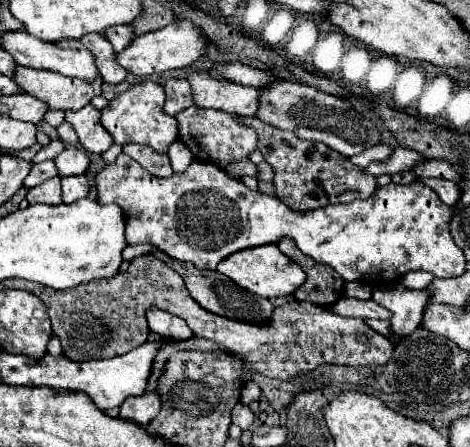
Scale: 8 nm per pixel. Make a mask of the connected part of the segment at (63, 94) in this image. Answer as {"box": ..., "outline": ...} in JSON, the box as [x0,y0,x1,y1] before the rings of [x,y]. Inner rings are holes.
{"box":[16,67,102,111],"outline":[[[18,67],[16,69],[16,83],[22,85],[22,89],[28,95],[34,95],[42,101],[48,103],[50,109],[64,109],[64,111],[78,111],[84,105],[88,105],[92,101],[94,95],[102,93],[102,79],[98,77],[96,81],[80,81],[80,79],[72,79],[72,77],[64,77],[60,73],[48,73],[48,71],[38,71],[38,69],[28,69],[28,67]]]}

